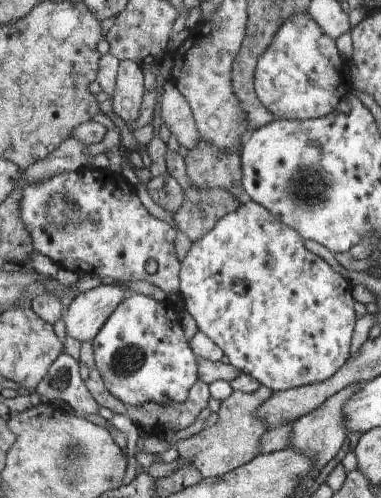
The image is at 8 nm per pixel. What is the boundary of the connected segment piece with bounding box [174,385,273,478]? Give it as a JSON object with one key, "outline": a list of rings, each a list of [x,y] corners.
{"outline":[[[260,385],[253,393],[232,391],[232,394],[221,401],[217,412],[218,421],[210,427],[205,427],[197,435],[189,439],[180,439],[175,449],[182,466],[190,464],[201,472],[203,478],[221,478],[243,464],[249,463],[261,452],[260,442],[268,425],[257,417],[258,407],[273,395],[273,389]]]}

